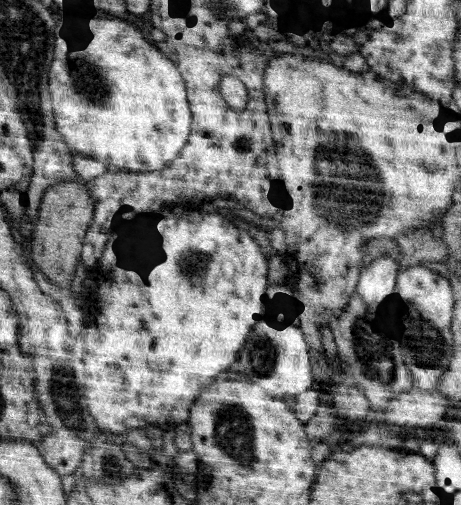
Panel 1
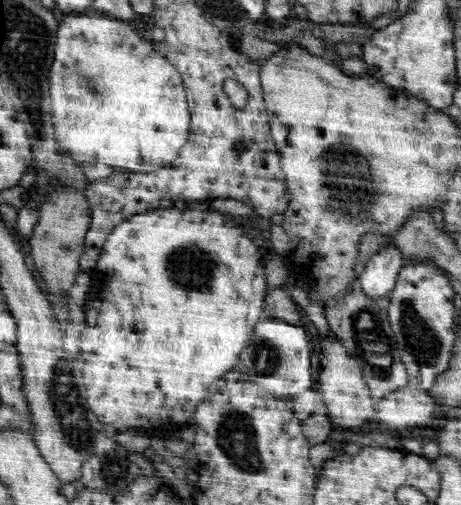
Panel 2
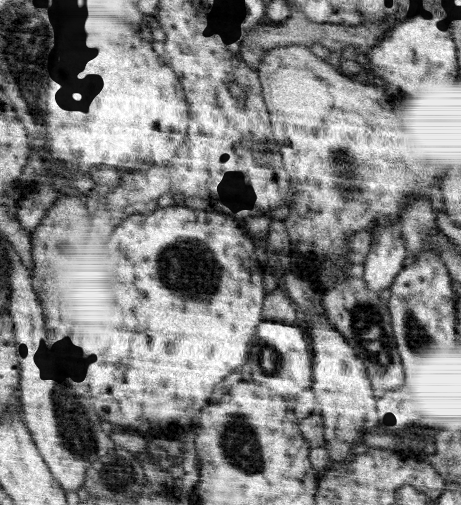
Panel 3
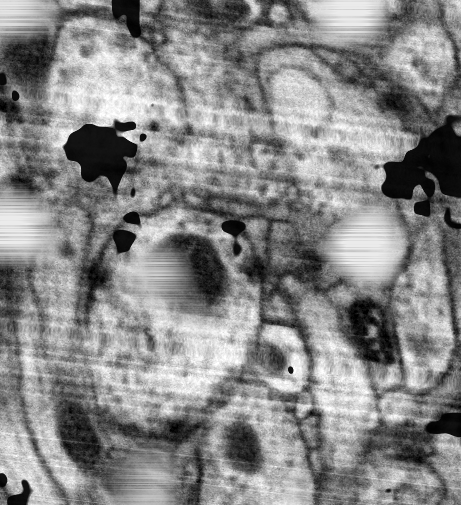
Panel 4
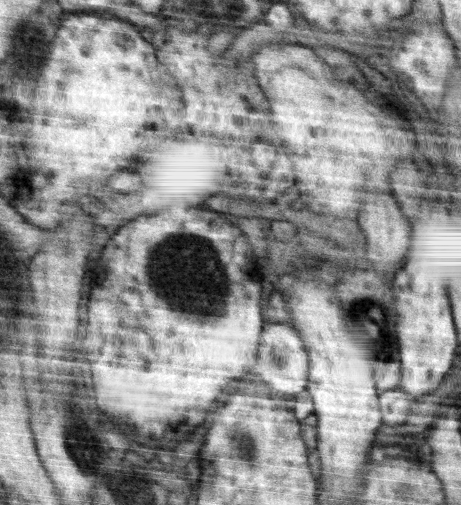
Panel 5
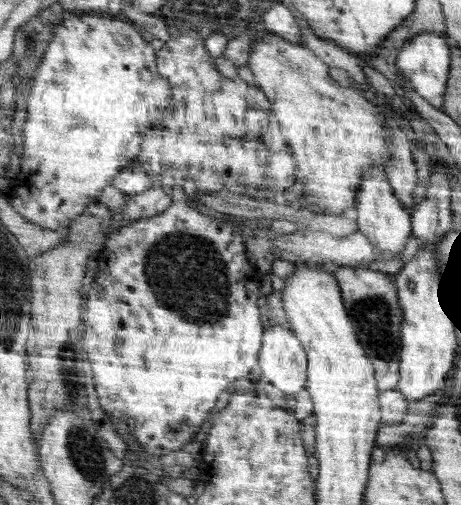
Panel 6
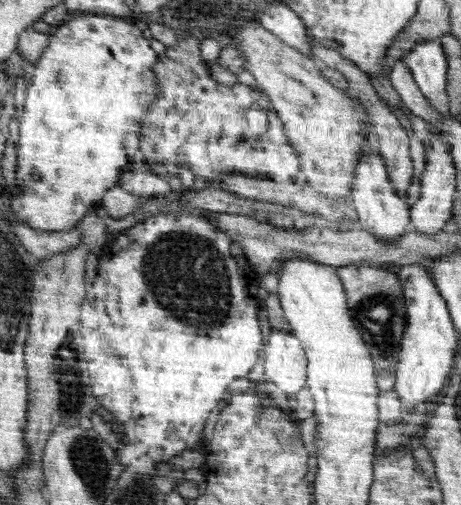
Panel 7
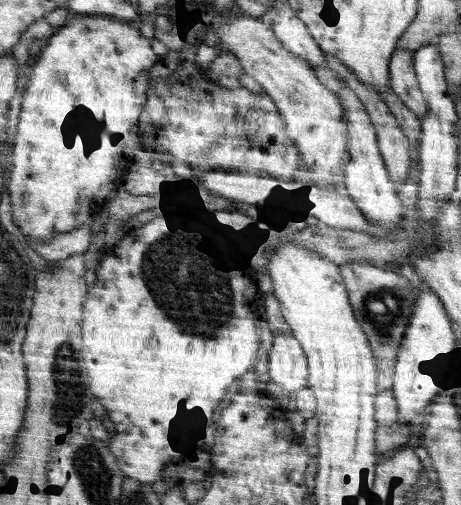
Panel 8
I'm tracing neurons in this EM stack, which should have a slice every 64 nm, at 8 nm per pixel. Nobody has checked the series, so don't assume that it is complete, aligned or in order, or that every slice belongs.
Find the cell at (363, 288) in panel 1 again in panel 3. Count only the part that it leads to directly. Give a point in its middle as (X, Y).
(384, 261)

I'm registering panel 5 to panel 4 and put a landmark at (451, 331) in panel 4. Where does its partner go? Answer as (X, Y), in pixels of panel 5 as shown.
(451, 331)

